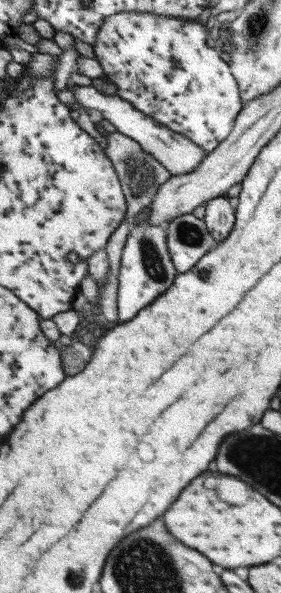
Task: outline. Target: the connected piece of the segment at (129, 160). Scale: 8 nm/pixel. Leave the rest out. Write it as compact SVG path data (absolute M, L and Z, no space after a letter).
M117 130L105 136L107 156L113 161L113 165L117 170L121 183L124 187L125 196L129 200L129 214L139 214L143 208L151 206L155 201L155 195L159 191L161 185L166 184L172 175L167 171L167 168L151 152L145 152L143 146L133 140L130 136L123 134Z

